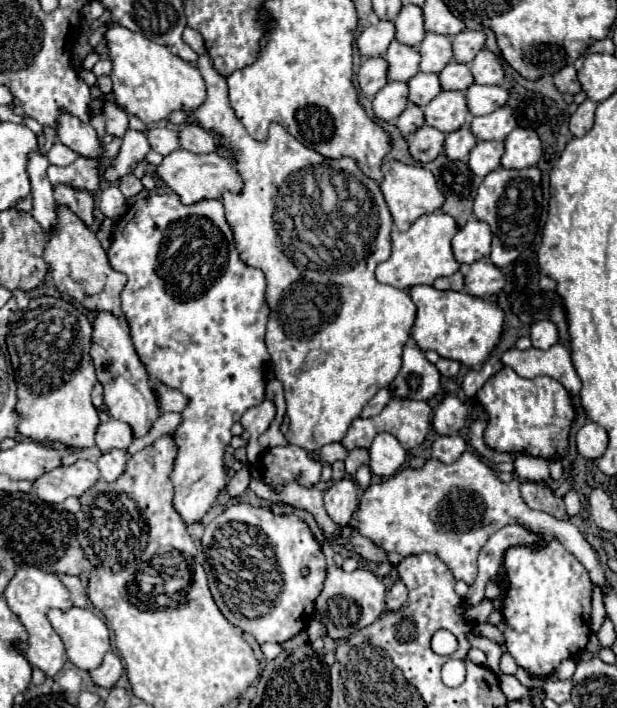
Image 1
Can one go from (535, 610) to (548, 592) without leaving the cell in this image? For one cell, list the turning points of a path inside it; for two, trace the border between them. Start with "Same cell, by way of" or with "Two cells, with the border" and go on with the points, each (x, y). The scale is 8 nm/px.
Same cell, by way of (538, 600)

